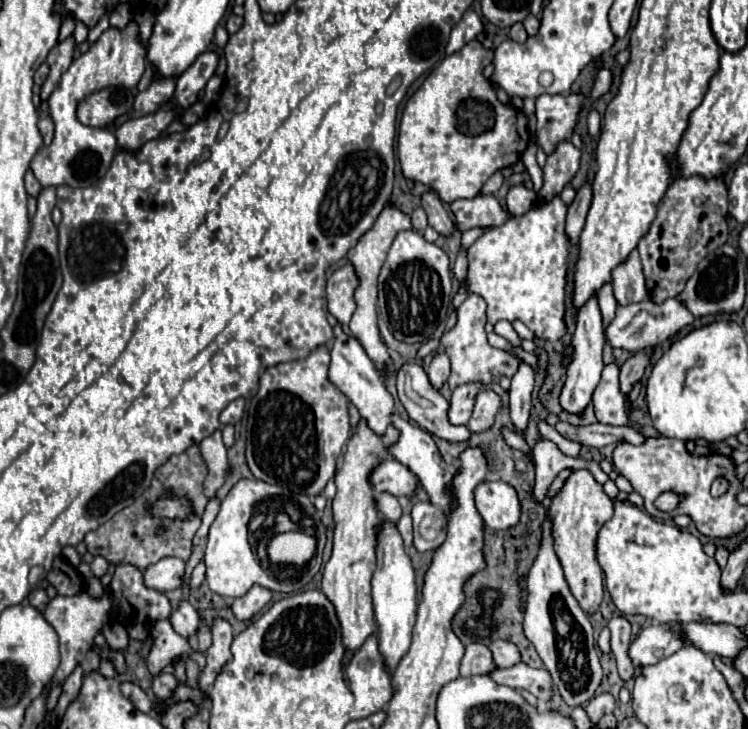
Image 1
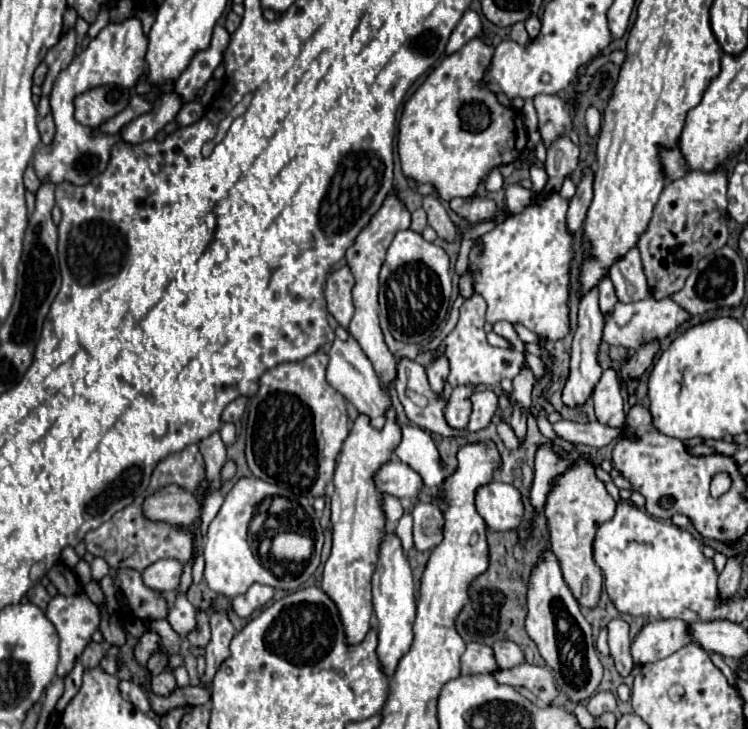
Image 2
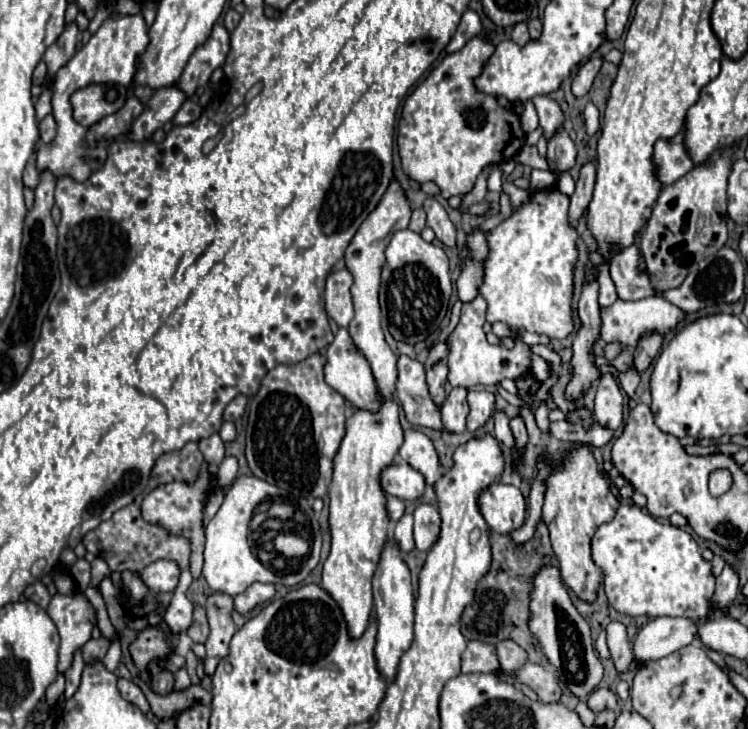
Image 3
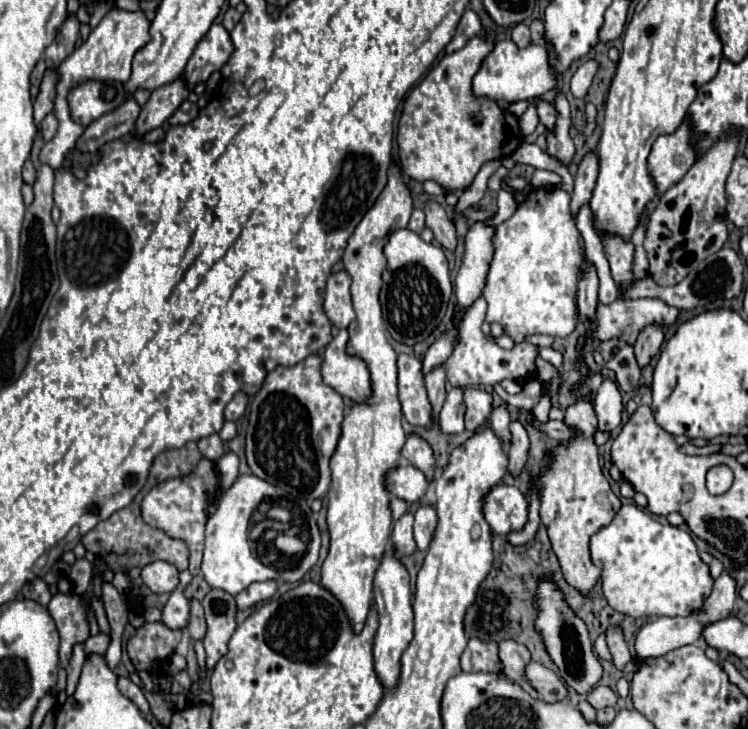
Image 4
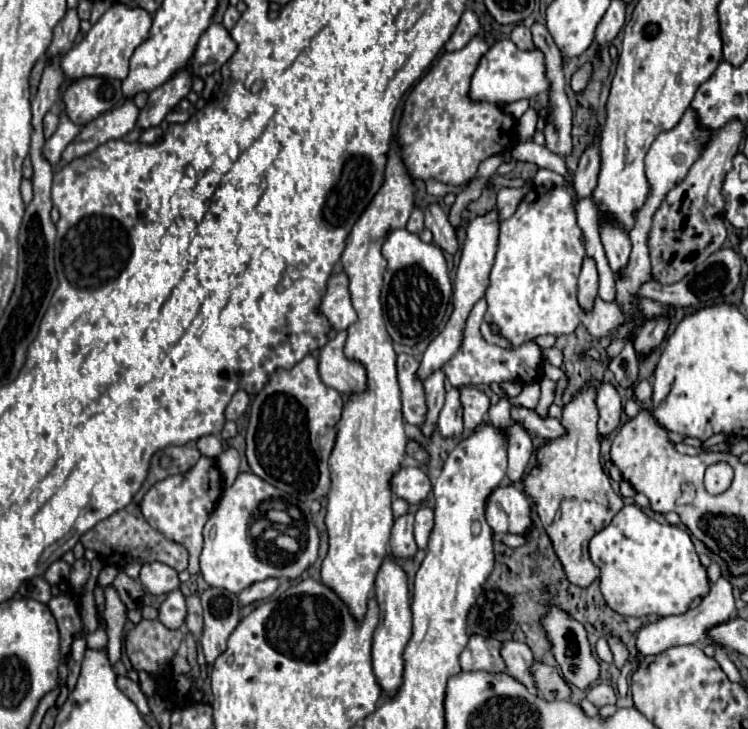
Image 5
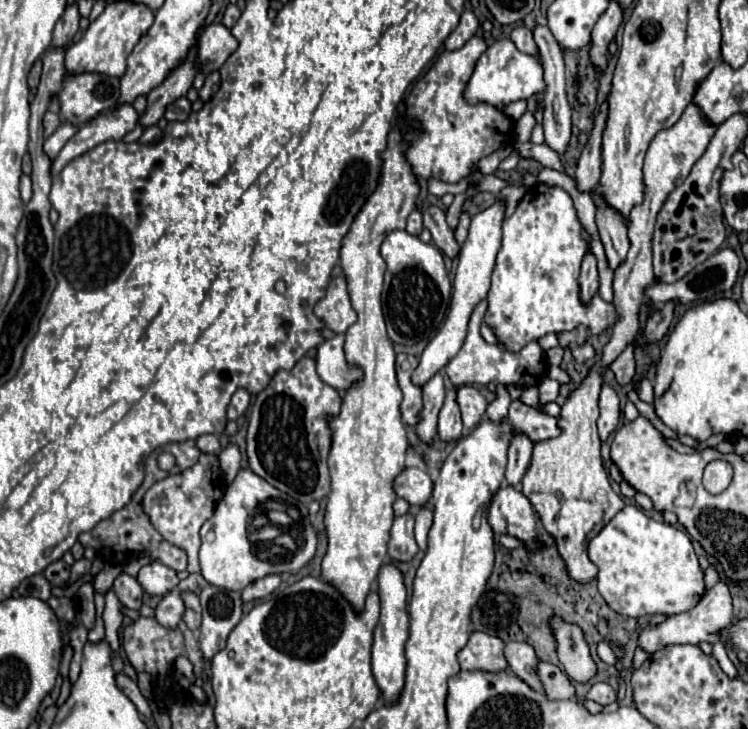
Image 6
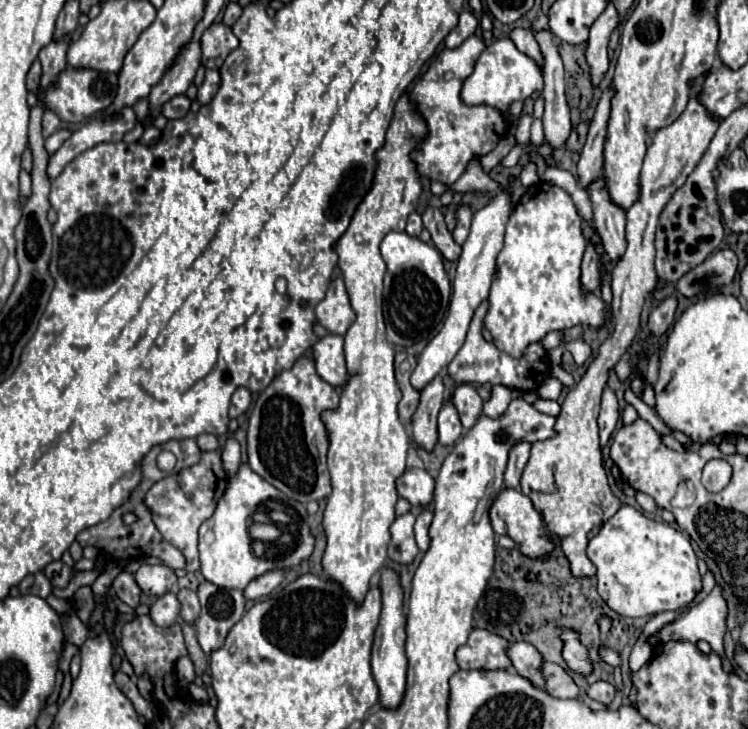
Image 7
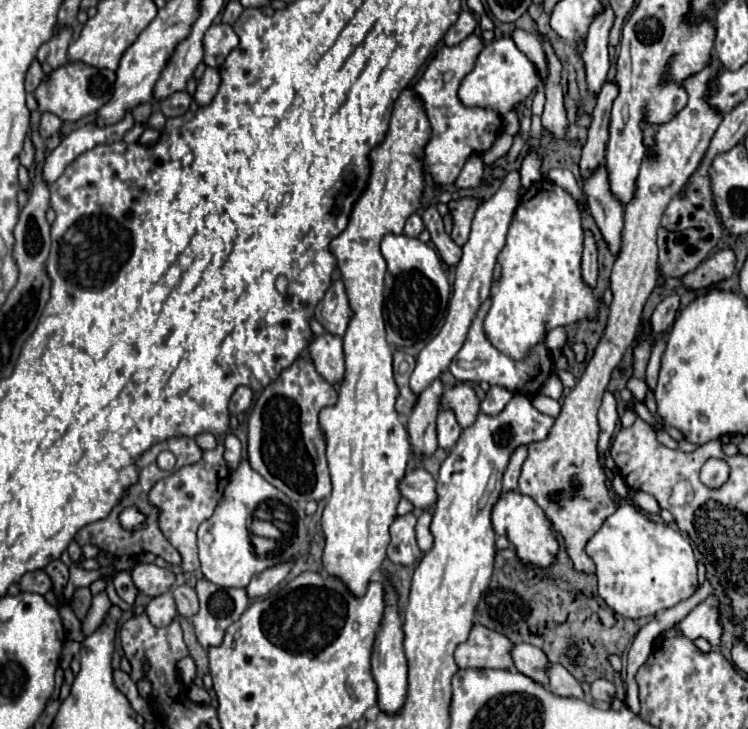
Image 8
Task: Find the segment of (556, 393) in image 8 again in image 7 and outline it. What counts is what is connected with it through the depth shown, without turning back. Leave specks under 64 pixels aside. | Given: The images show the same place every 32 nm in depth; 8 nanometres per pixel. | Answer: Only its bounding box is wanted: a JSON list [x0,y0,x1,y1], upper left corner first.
[538,378,562,400]

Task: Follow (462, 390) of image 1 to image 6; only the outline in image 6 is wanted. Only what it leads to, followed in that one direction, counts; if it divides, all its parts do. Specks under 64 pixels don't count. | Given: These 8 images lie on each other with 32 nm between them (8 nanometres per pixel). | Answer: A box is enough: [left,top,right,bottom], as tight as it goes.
[438,390,462,440]

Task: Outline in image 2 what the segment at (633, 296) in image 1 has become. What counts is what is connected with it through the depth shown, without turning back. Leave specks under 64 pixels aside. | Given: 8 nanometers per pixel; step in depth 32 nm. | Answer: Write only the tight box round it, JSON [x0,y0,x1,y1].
[610,248,650,302]

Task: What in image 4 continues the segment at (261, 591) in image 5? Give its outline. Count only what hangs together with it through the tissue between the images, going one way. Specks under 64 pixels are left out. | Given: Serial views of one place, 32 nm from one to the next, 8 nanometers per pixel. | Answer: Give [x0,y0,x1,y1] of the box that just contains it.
[236,582,276,612]

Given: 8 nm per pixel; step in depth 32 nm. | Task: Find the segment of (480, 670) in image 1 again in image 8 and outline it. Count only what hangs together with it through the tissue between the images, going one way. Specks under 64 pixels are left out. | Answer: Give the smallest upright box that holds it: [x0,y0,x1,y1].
[456,626,512,670]

